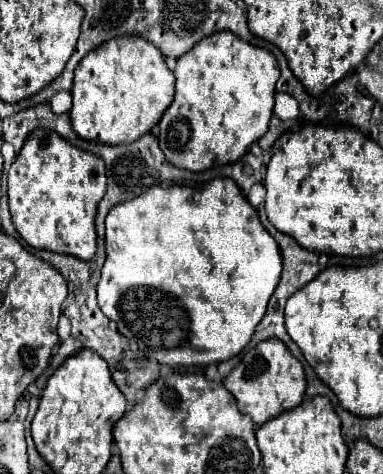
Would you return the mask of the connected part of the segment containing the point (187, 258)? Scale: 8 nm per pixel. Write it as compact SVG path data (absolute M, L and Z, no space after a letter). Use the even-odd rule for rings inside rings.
M213 179L211 183L207 183L201 189L191 189L191 187L183 187L183 185L173 185L173 187L155 185L155 189L147 189L147 193L111 209L111 213L105 219L105 225L107 225L107 237L105 237L107 261L101 269L101 279L99 279L99 285L97 285L99 307L111 321L117 323L117 331L121 335L125 335L129 341L137 343L139 351L145 357L155 359L161 365L187 367L187 365L211 365L211 363L229 361L231 357L235 357L243 351L243 347L251 341L257 323L263 319L265 309L267 309L267 301L269 301L269 297L273 295L273 291L279 283L283 259L281 259L279 247L275 245L275 239L263 229L257 211L249 205L249 201L243 197L243 193L239 193L239 189L235 189L235 181L231 181L231 179ZM141 285L143 287L153 287L155 297L147 295L147 293L141 293L141 289L143 289ZM189 287L195 289L193 295L187 295Z

